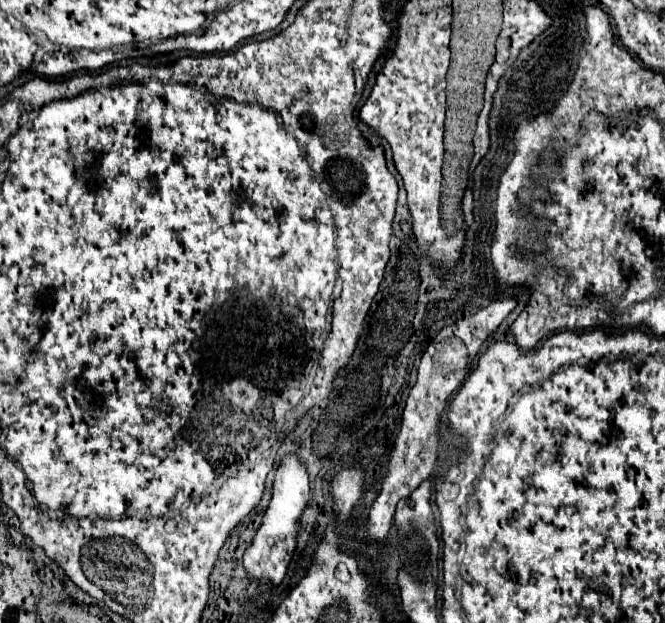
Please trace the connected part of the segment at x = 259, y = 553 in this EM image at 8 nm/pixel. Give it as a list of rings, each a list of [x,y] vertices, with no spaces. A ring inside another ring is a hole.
[[[290,454],[286,460],[282,460],[276,478],[274,478],[274,490],[268,510],[264,512],[262,526],[258,528],[250,548],[242,556],[242,564],[246,568],[246,574],[252,580],[266,580],[270,586],[278,586],[288,570],[288,564],[292,560],[294,548],[296,548],[296,534],[298,534],[298,518],[302,510],[306,508],[310,498],[310,480],[304,464],[298,456]]]

